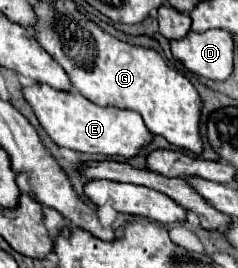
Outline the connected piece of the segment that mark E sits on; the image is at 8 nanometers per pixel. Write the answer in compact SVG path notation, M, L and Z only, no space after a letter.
M45 83L27 85L21 89L25 101L31 105L35 117L39 119L45 133L59 145L83 153L103 153L109 157L121 155L125 159L137 155L137 151L151 141L143 119L135 111L117 109L117 107L99 107L85 99L81 93L59 91Z

